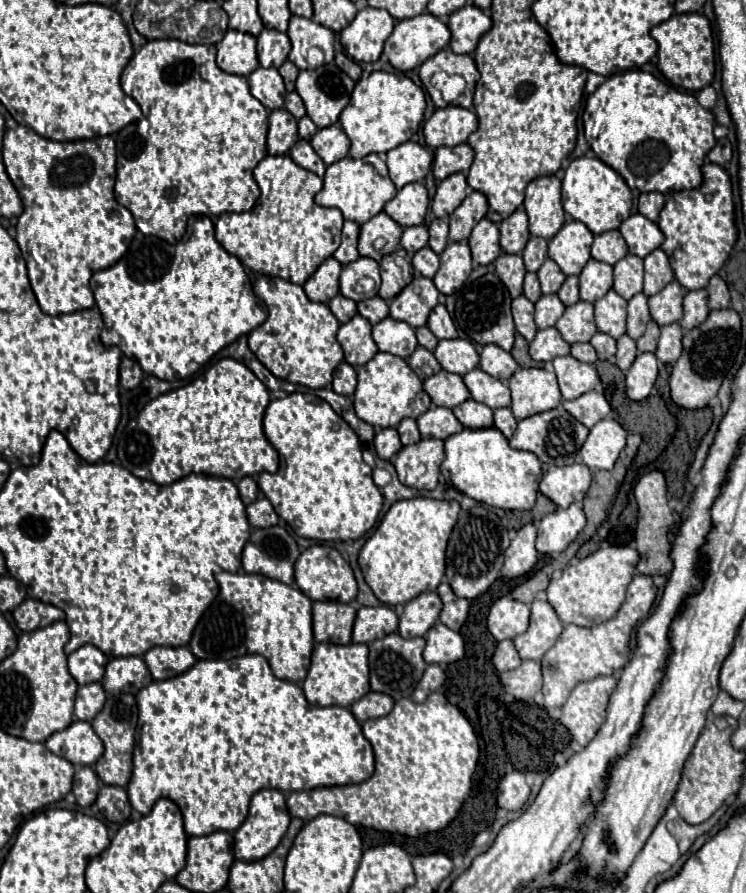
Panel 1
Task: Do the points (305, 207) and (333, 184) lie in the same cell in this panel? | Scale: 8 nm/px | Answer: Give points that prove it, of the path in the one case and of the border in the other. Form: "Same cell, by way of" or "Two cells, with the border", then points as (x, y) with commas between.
Two cells, with the border (323, 178), (323, 187), (322, 190), (315, 196), (315, 202), (318, 205), (321, 205), (322, 207), (338, 208), (342, 212), (343, 218), (345, 220)

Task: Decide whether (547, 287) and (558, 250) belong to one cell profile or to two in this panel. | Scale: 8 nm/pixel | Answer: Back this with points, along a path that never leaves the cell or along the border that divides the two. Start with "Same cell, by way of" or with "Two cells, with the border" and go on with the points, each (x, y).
Two cells, with the border (548, 258), (553, 259), (558, 264), (558, 267), (560, 267), (560, 269), (562, 270), (562, 273), (564, 273), (564, 275), (567, 276)

